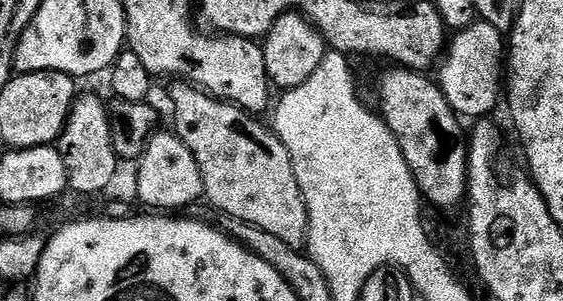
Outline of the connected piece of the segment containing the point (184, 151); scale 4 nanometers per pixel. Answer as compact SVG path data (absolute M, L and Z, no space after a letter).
M157 131L147 141L143 154L137 162L139 170L135 173L135 189L139 197L151 211L179 211L186 205L203 197L203 180L201 167L197 167L197 159L193 159L193 151L185 147L185 143L174 132Z

